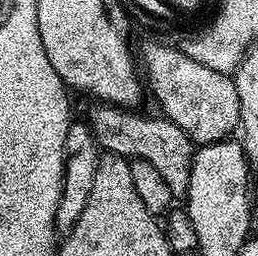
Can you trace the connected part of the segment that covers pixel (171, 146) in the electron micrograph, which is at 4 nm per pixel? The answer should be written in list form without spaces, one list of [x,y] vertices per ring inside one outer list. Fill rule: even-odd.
[[[96,103],[93,106],[86,114],[86,120],[101,150],[129,159],[146,159],[146,163],[155,166],[159,174],[166,179],[173,198],[180,199],[187,194],[194,142],[188,138],[186,131],[182,131],[182,127],[178,127],[163,115],[147,117],[144,113],[136,113],[140,111],[107,103]]]

